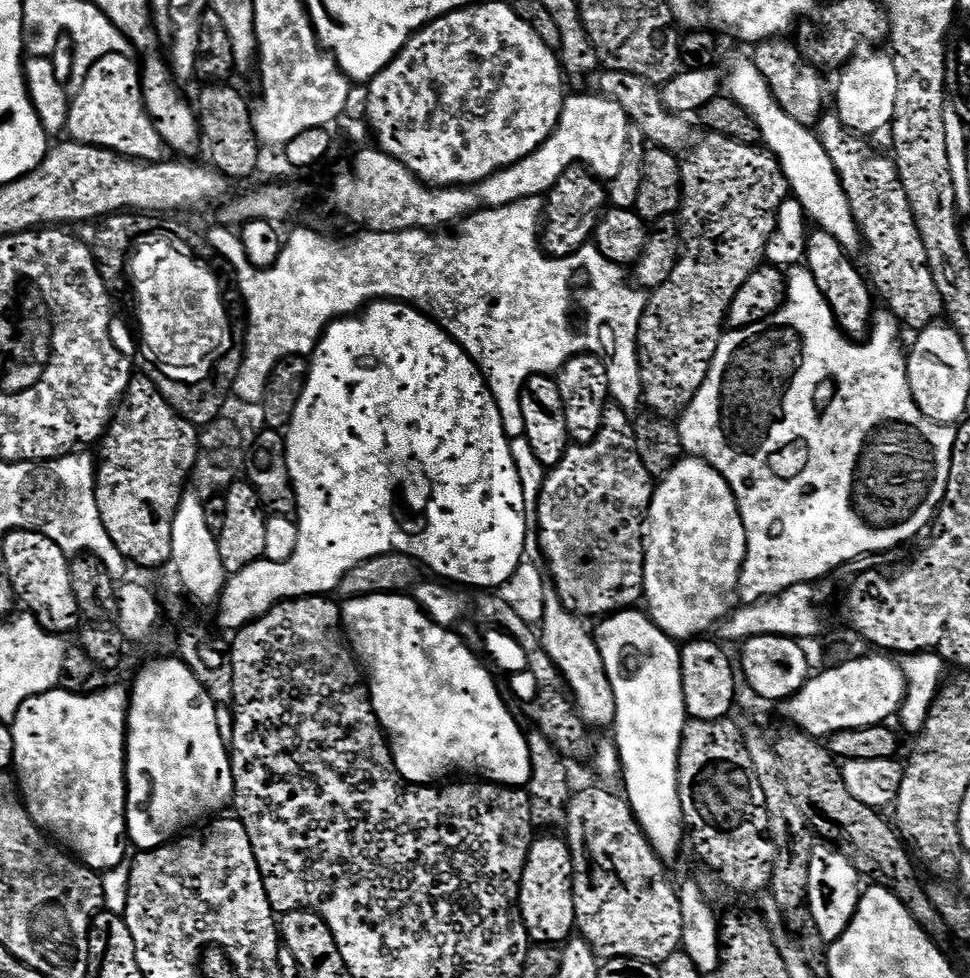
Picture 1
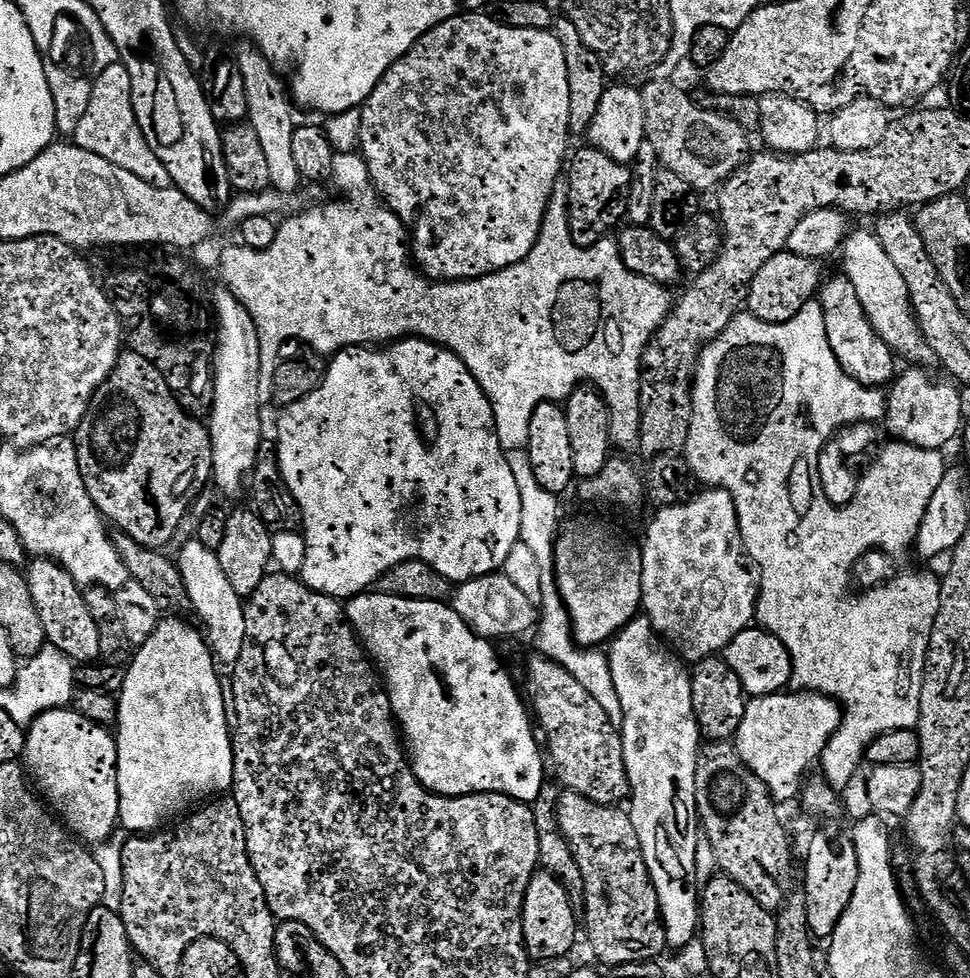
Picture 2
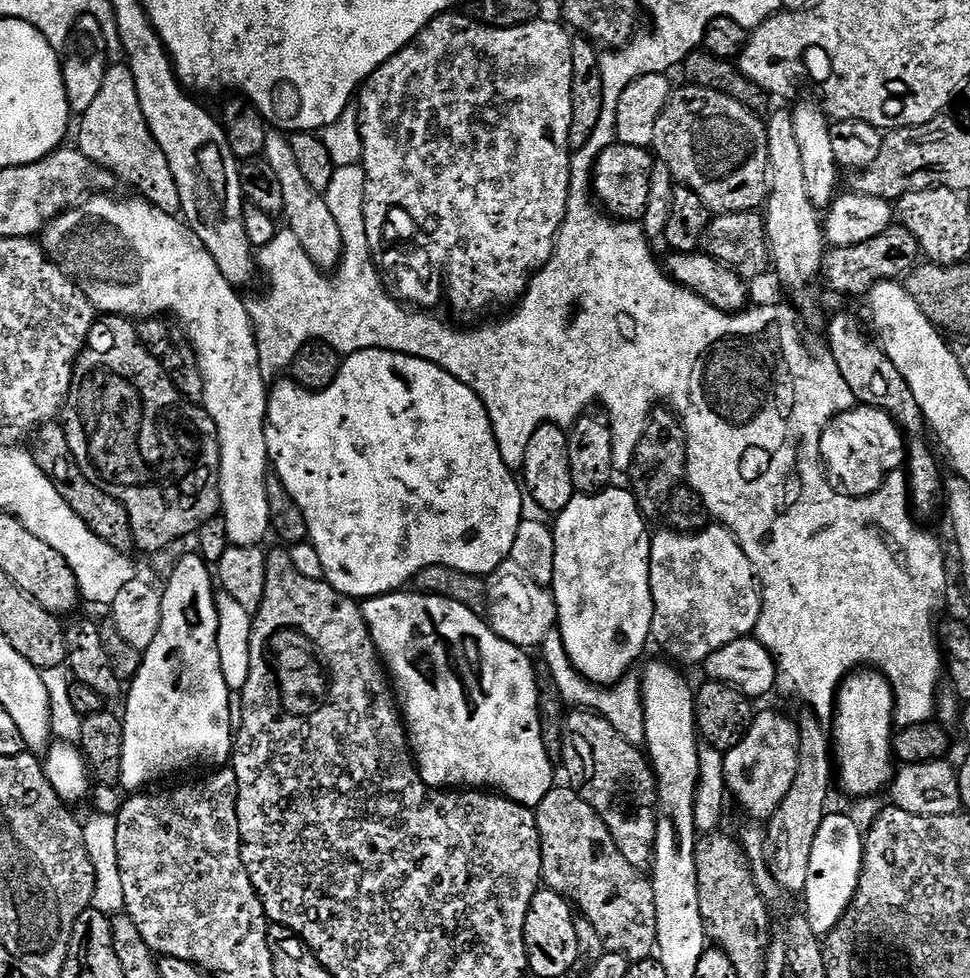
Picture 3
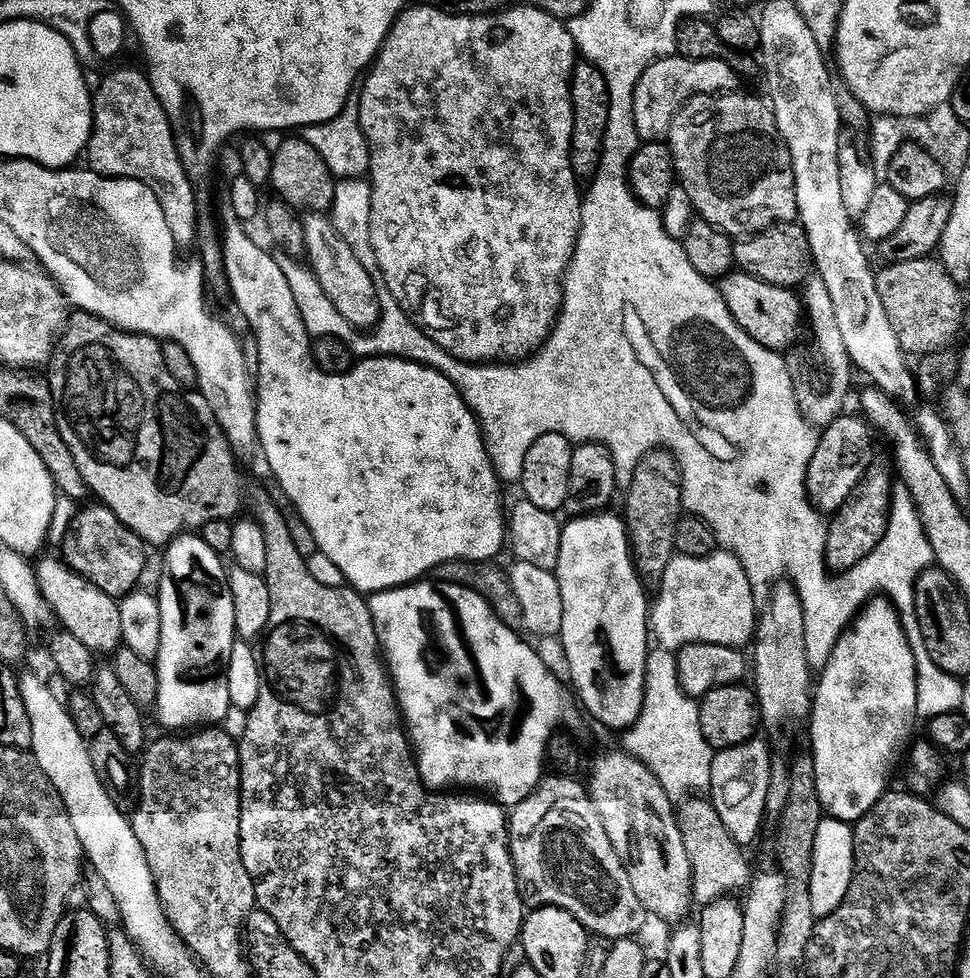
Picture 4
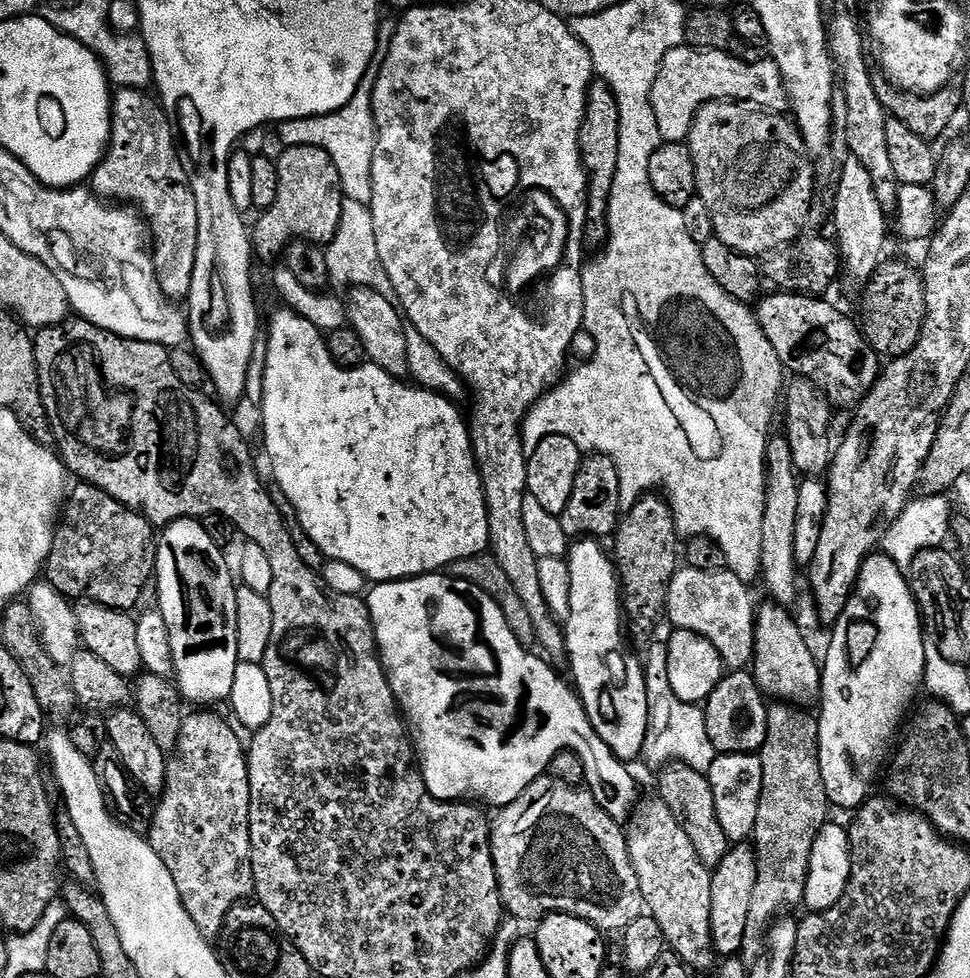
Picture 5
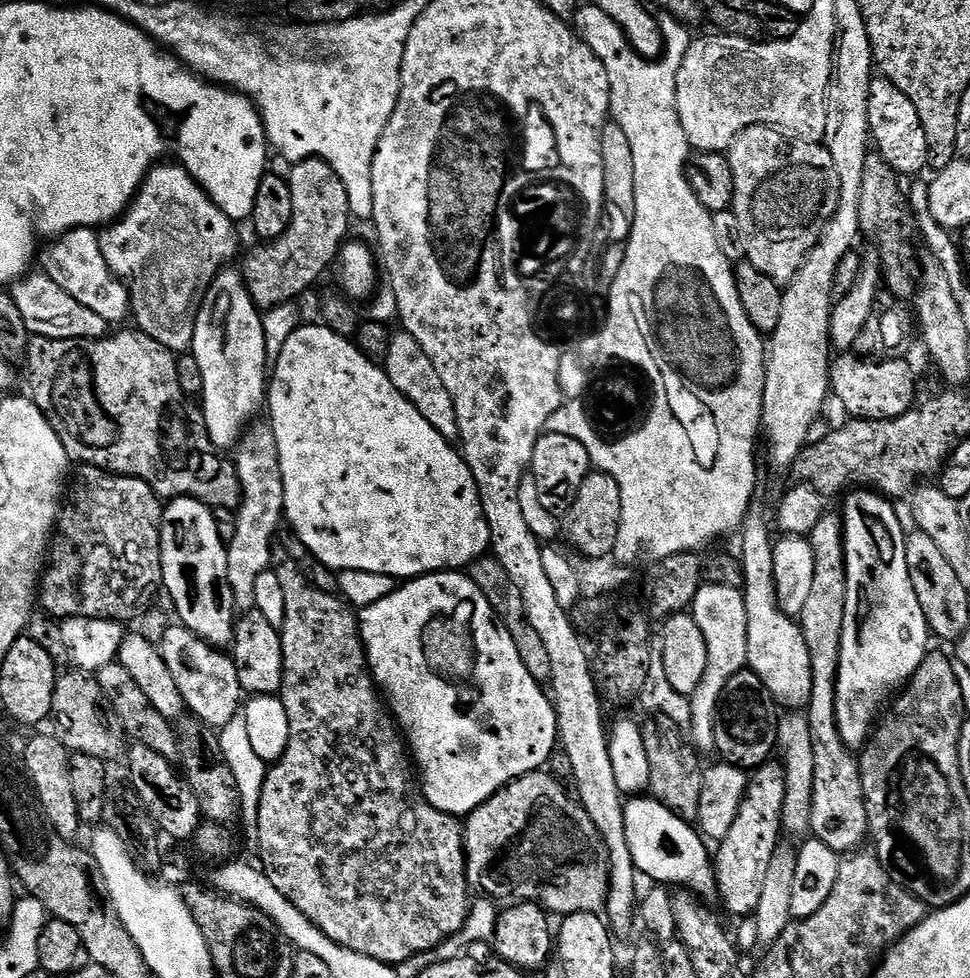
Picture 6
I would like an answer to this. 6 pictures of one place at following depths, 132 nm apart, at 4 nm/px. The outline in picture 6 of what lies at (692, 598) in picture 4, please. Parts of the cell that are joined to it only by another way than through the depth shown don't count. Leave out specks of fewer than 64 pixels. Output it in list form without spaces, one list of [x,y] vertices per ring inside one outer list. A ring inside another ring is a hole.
[[[701,583],[698,594],[692,599],[690,614],[698,622],[698,630],[702,630],[702,638],[706,638],[706,670],[702,674],[702,682],[698,690],[690,697],[692,704],[690,736],[701,753],[710,752],[712,754],[716,752],[714,714],[720,701],[720,695],[722,690],[726,690],[726,682],[730,682],[734,674],[745,671],[748,663],[744,593],[739,588]]]

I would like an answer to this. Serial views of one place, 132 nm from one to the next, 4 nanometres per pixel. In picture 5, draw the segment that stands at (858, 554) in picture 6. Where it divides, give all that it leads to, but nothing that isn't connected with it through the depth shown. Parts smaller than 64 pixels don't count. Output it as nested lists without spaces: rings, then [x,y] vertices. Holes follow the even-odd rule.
[[[887,554],[866,557],[856,579],[856,587],[848,597],[846,610],[838,618],[834,628],[840,645],[836,652],[826,653],[824,658],[822,656],[818,701],[819,766],[824,788],[828,792],[829,805],[836,807],[837,804],[840,808],[856,810],[869,799],[871,792],[868,791],[880,772],[880,763],[889,759],[890,749],[913,707],[912,699],[915,698],[916,691],[921,691],[926,669],[930,664],[924,653],[926,637],[920,623],[920,611],[901,565],[894,563]]]

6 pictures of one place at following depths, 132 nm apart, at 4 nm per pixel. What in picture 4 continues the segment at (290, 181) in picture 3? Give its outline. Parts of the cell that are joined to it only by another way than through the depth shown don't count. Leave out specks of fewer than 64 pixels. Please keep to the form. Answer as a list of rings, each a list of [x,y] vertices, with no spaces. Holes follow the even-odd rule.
[[[309,211],[302,220],[305,232],[305,250],[307,267],[316,275],[320,288],[334,302],[338,314],[346,318],[353,329],[364,330],[379,323],[381,319],[380,301],[376,295],[376,283],[366,272],[359,258],[350,250],[350,246],[339,236],[339,230],[323,211]]]

